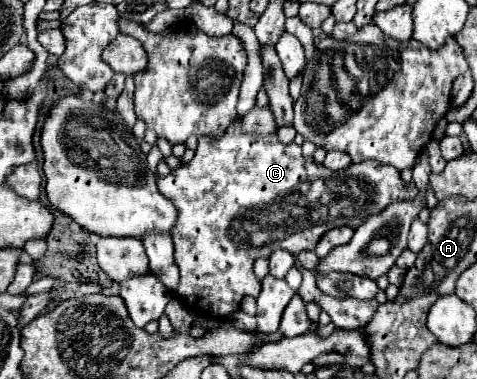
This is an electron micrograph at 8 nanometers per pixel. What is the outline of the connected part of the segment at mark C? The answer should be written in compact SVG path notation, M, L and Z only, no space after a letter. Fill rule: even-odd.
M238 120L228 126L220 138L198 138L196 156L172 170L166 178L158 178L158 190L174 202L178 208L178 224L172 230L174 240L174 258L180 268L178 298L182 298L192 310L212 314L212 316L230 316L240 310L240 300L244 294L258 296L260 280L254 278L252 264L260 256L270 256L274 250L282 248L290 254L302 250L314 250L320 236L338 226L358 228L366 222L368 216L380 214L392 202L410 200L418 194L414 182L406 184L398 170L392 166L380 166L376 162L362 162L348 166L346 182L334 186L334 172L320 174L320 164L314 158L306 158L300 152L300 146L282 144L276 134L258 136L242 132Z

